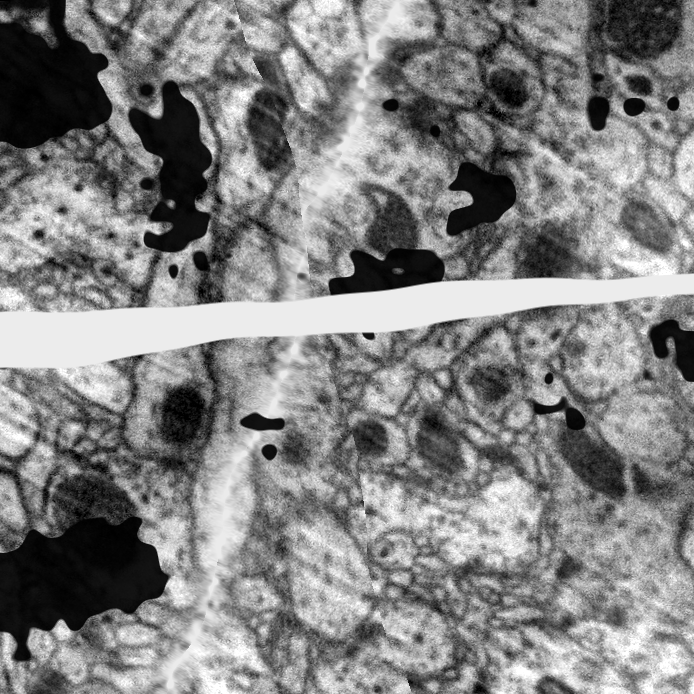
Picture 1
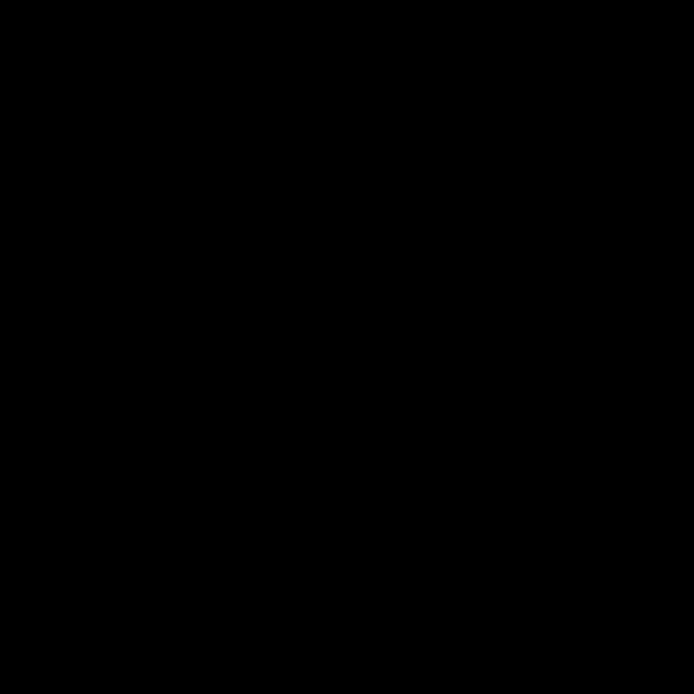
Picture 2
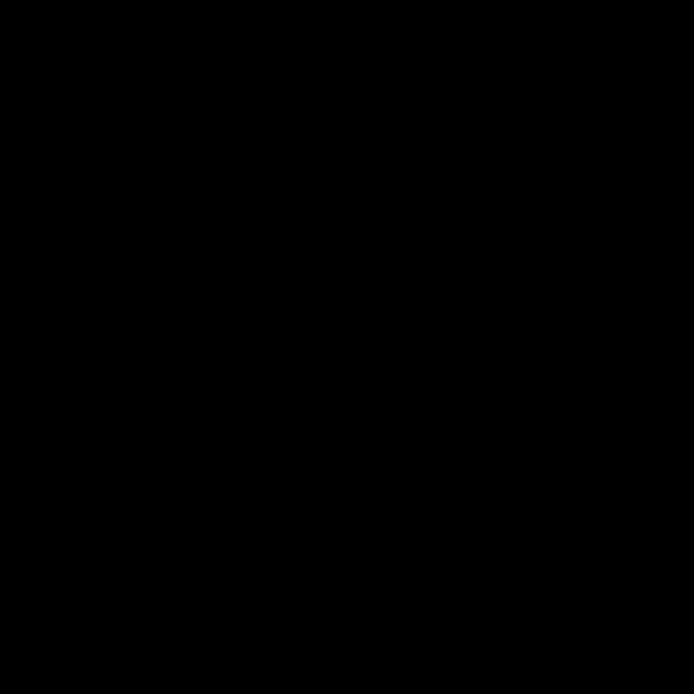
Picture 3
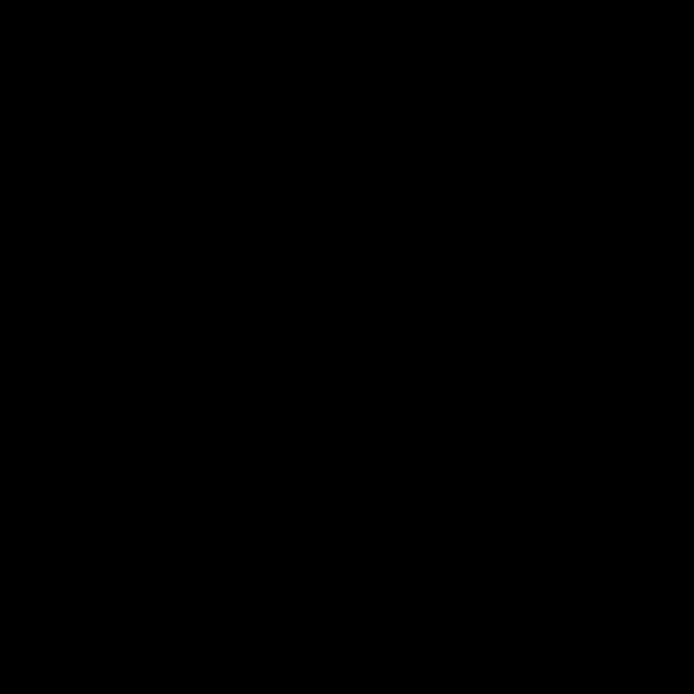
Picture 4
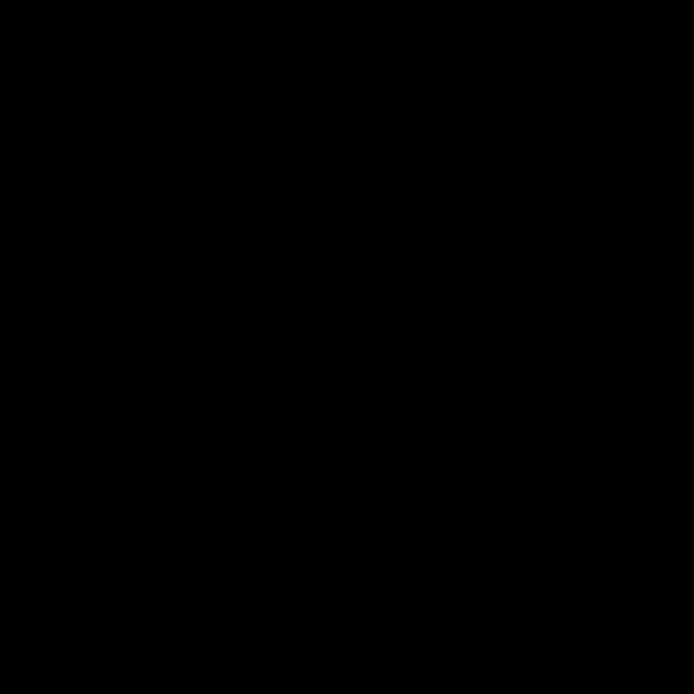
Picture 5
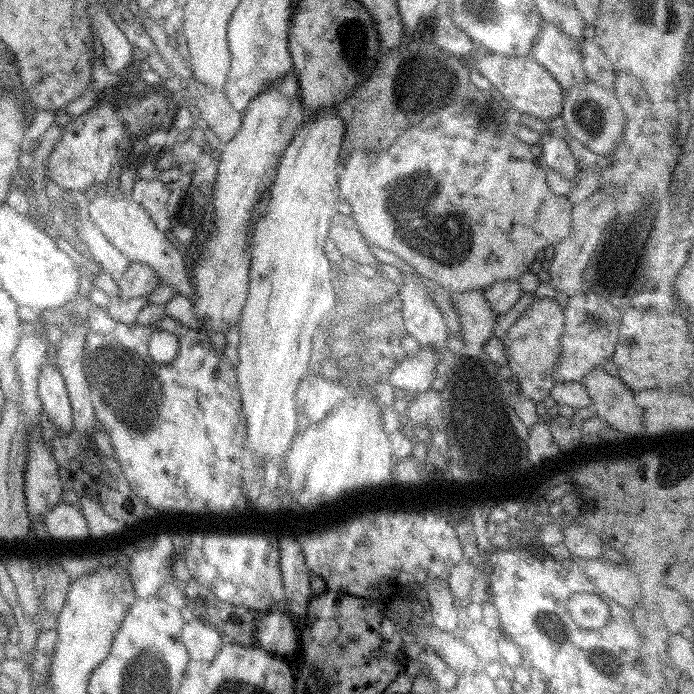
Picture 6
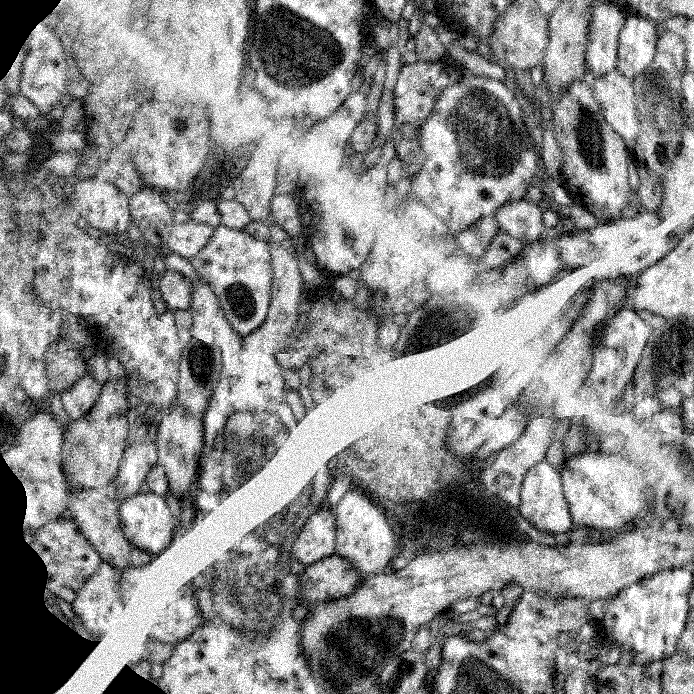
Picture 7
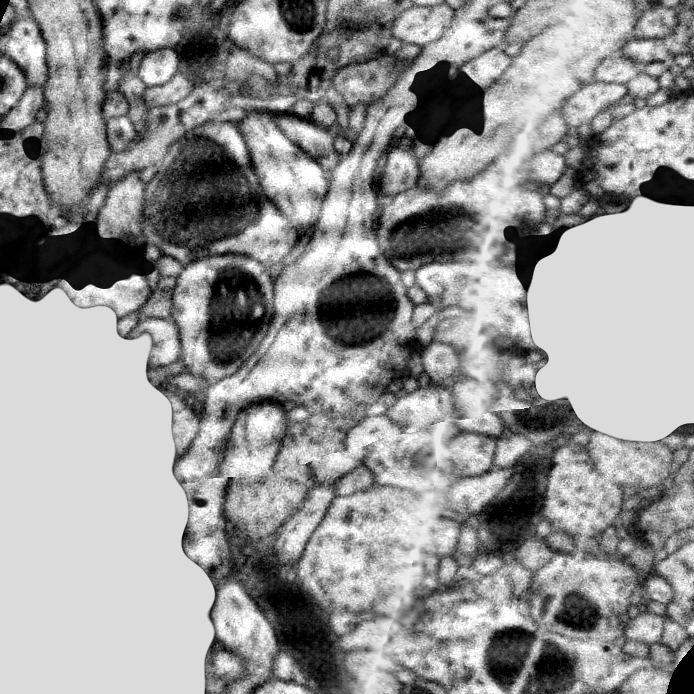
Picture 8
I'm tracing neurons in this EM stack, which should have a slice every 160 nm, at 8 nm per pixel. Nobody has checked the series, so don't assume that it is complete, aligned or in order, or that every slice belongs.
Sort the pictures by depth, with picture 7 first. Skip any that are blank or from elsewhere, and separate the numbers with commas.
7, 8, 1, 6

